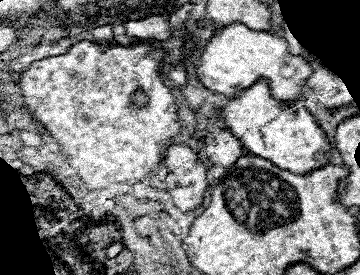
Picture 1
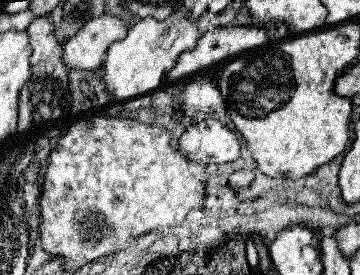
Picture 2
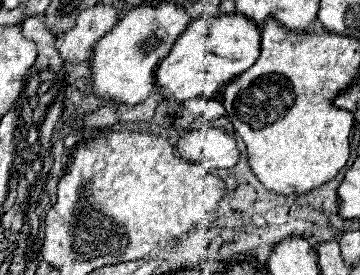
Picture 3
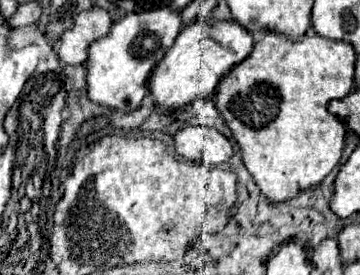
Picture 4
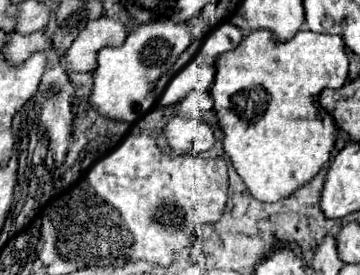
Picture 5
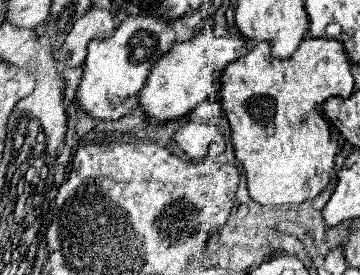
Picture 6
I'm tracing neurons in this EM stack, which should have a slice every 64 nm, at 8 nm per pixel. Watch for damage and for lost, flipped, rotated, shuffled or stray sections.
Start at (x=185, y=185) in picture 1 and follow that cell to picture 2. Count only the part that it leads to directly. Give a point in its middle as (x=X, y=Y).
(x=209, y=143)

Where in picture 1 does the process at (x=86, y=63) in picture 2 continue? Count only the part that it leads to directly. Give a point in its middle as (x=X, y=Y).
(x=225, y=5)

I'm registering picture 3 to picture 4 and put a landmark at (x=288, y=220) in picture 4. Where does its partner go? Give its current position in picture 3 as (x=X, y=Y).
(x=289, y=221)

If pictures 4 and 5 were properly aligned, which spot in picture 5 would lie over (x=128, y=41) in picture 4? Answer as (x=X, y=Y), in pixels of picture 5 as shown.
(x=142, y=48)

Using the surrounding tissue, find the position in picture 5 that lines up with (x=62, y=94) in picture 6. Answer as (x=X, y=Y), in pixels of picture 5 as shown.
(x=68, y=100)

